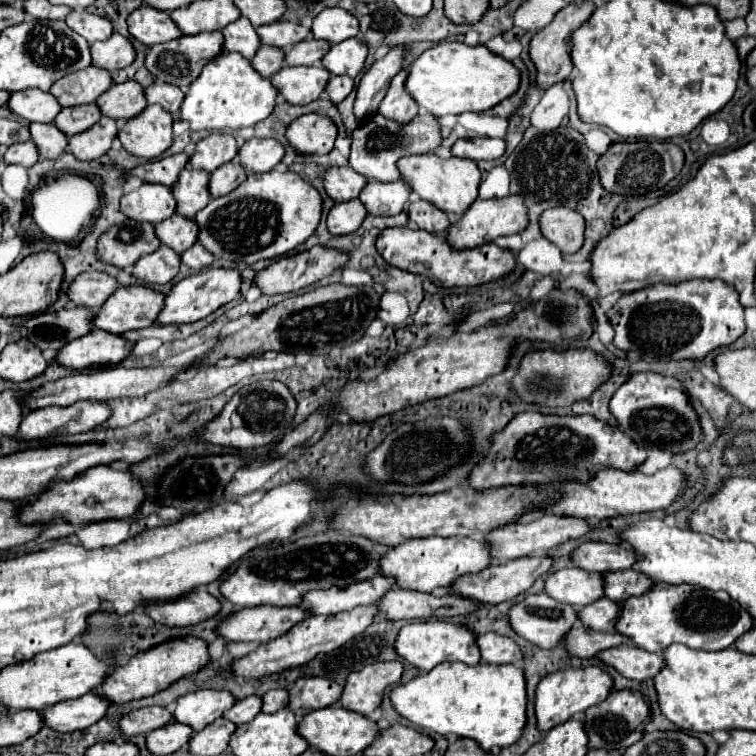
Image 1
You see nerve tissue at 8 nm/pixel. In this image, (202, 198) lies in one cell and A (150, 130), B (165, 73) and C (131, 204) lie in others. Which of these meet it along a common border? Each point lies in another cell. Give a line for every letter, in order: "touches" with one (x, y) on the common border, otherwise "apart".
A: apart
B: apart
C: touches (173, 199)

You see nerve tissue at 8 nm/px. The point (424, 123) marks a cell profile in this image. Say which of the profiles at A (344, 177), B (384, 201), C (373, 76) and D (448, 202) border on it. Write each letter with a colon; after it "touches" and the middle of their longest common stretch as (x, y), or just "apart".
A: touches (358, 172)
B: touches (384, 181)
C: touches (368, 117)
D: touches (406, 156)

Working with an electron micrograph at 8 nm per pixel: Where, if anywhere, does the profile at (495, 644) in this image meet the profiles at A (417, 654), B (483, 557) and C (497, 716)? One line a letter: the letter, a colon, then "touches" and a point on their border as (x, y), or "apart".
A: touches (478, 648)
B: apart
C: touches (500, 664)

